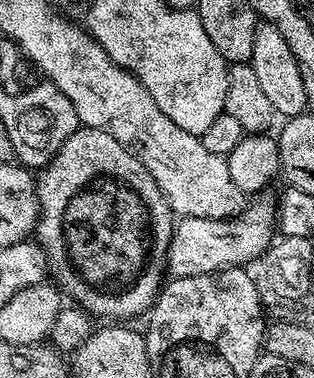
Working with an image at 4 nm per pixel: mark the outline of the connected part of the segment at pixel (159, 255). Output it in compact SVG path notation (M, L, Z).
M79 127L54 154L54 158L44 168L39 169L36 181L36 197L40 207L40 219L36 221L36 231L34 233L35 243L43 250L48 258L50 276L58 285L61 293L68 296L73 305L79 306L93 317L105 316L108 322L132 322L135 316L143 317L145 313L155 304L160 289L166 280L166 265L168 263L168 247L172 241L172 229L174 227L174 213L172 207L166 202L158 182L146 170L143 160L135 156L122 142L118 142L110 134L106 134L97 128Z

